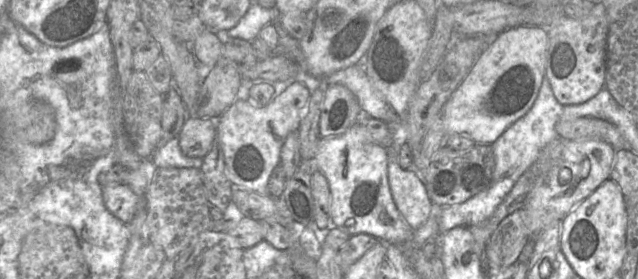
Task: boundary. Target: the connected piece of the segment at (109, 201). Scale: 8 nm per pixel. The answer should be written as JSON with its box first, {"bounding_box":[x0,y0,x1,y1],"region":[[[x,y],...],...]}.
{"bounding_box":[102,184,140,225],"region":[[[126,184],[102,187],[102,197],[109,212],[126,225],[140,207],[140,198]]]}

